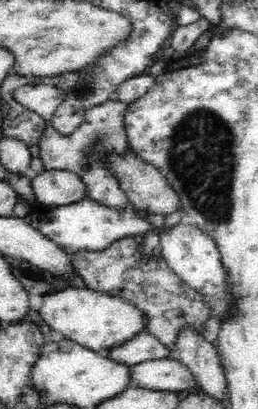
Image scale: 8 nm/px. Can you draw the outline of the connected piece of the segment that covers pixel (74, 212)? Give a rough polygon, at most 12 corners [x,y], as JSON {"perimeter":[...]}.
{"perimeter":[[36,203],[25,218],[73,256],[150,233],[132,206]]}

